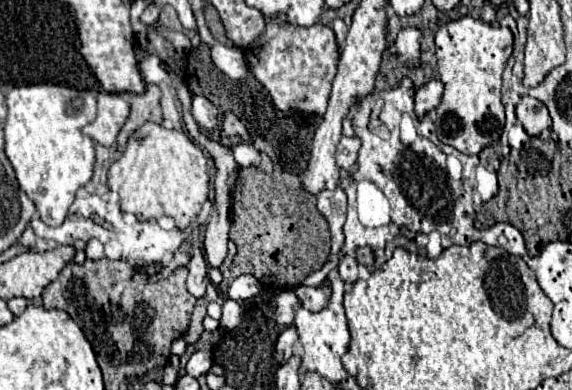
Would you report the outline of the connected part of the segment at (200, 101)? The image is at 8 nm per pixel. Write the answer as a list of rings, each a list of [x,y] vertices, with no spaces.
[[[193,96],[193,118],[207,132],[215,132],[219,128],[219,110],[205,96]]]

